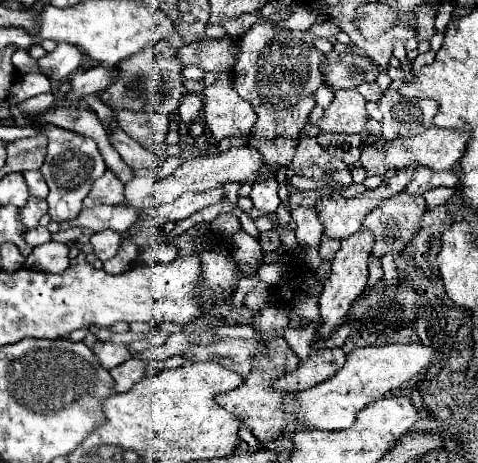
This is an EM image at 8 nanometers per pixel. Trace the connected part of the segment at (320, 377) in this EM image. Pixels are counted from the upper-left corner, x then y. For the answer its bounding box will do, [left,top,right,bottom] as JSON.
[274,347,346,391]

